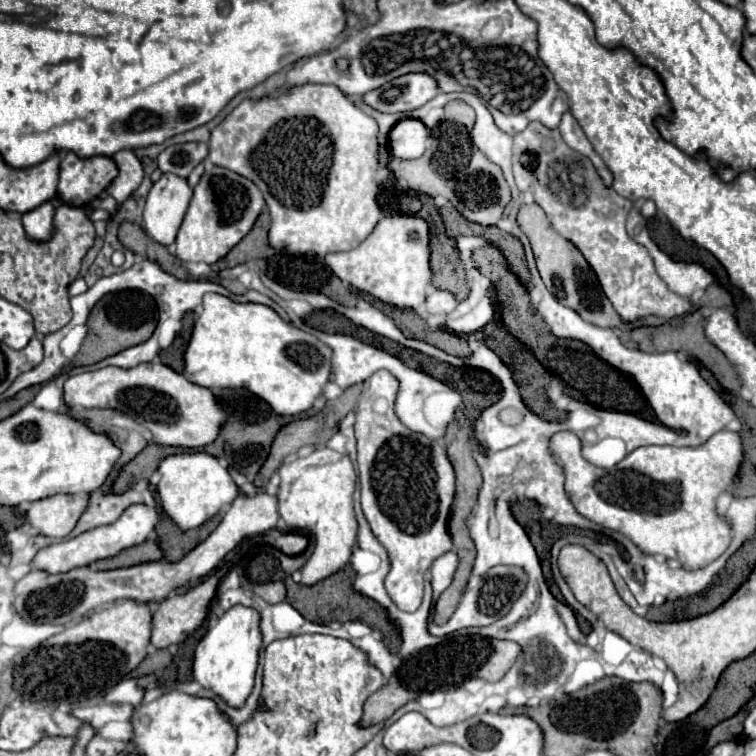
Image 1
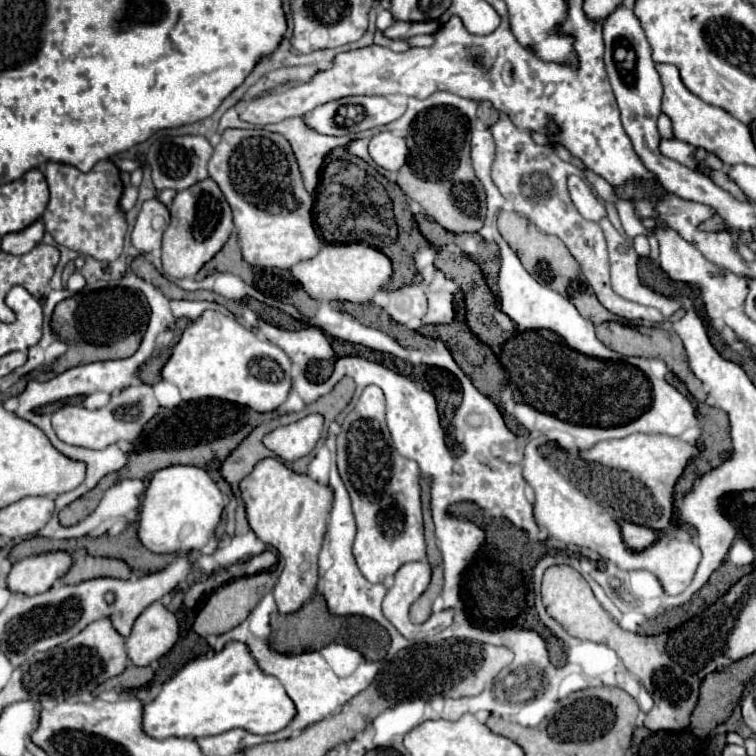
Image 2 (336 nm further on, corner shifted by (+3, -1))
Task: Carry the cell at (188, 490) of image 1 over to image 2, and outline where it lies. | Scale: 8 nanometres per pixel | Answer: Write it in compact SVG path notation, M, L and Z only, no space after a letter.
M167 466L153 474L141 504L139 538L153 552L201 550L221 520L225 500L213 478L197 466Z

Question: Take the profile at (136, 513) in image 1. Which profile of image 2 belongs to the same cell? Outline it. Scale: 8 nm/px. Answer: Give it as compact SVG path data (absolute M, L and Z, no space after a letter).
M65 550L27 556L13 564L7 576L7 586L13 592L23 592L29 596L41 594L49 590L57 580L61 580L71 566L73 556Z

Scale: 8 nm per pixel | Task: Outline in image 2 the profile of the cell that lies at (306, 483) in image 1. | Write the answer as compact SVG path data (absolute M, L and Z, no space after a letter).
M275 458L261 460L255 470L239 484L241 496L247 506L247 520L251 530L285 562L283 572L273 590L277 608L281 614L291 614L303 606L303 602L315 592L319 566L317 556L323 546L327 518L333 506L331 486L319 484L307 474L297 474L283 466Z

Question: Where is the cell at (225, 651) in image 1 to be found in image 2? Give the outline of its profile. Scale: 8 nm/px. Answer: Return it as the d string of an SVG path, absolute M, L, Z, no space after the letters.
M231 640L211 658L199 656L191 660L163 684L155 700L145 704L143 730L157 740L169 736L201 738L233 728L245 728L253 734L271 734L283 730L293 714L293 702L289 702L281 682L257 666L247 644Z

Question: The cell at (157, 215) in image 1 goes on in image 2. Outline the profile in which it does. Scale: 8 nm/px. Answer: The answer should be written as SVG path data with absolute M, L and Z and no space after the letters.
M157 198L143 202L143 208L141 208L137 222L133 226L133 232L131 232L133 246L141 254L147 254L153 248L159 248L159 236L163 236L169 222L171 222L171 216L163 202L159 202Z

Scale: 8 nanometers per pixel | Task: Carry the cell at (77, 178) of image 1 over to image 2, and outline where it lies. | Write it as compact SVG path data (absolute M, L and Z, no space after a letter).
M101 160L89 172L81 172L69 164L47 162L45 178L49 184L51 200L43 214L43 222L57 244L105 262L119 258L127 224L119 212L123 182L119 178L117 166L111 160Z

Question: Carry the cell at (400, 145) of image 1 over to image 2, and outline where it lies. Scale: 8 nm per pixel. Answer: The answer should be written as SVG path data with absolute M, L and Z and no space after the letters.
M379 132L369 142L369 156L385 170L399 170L407 160L407 142L391 132Z

